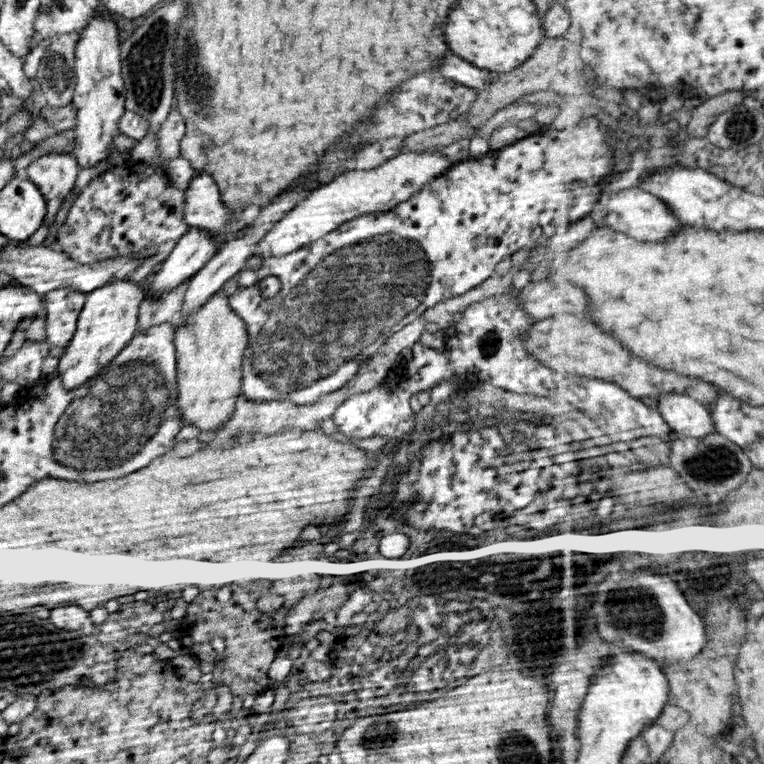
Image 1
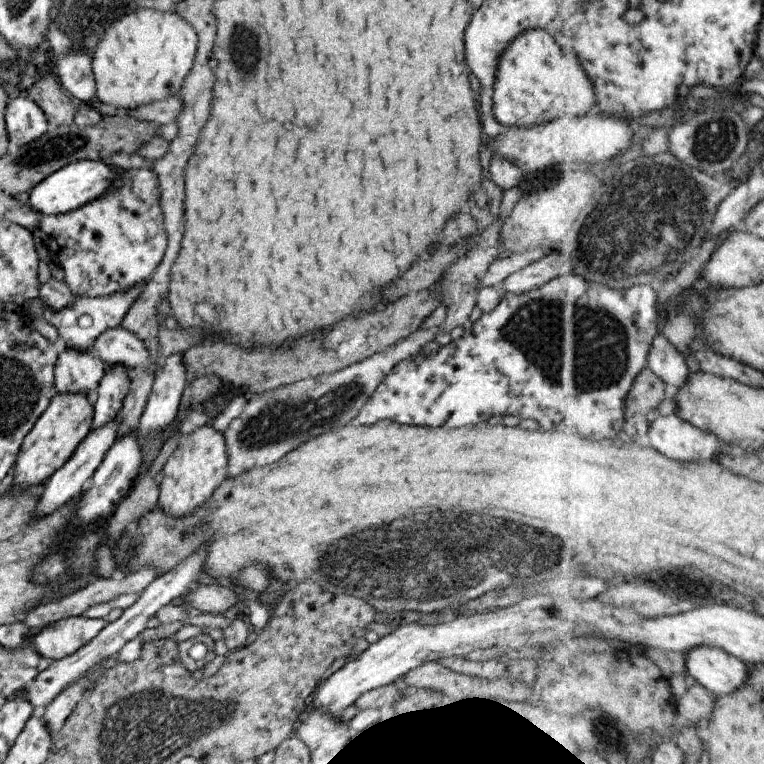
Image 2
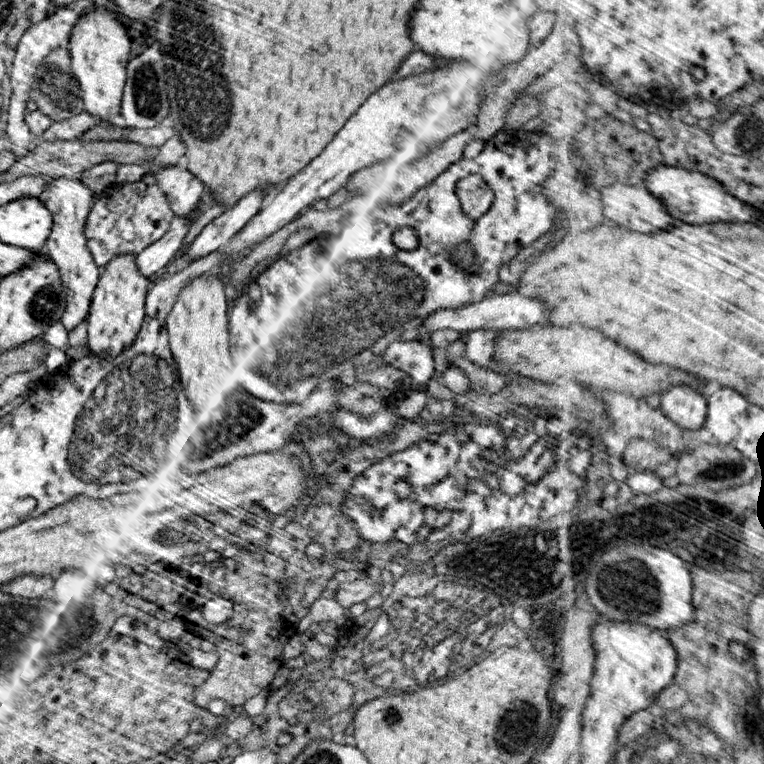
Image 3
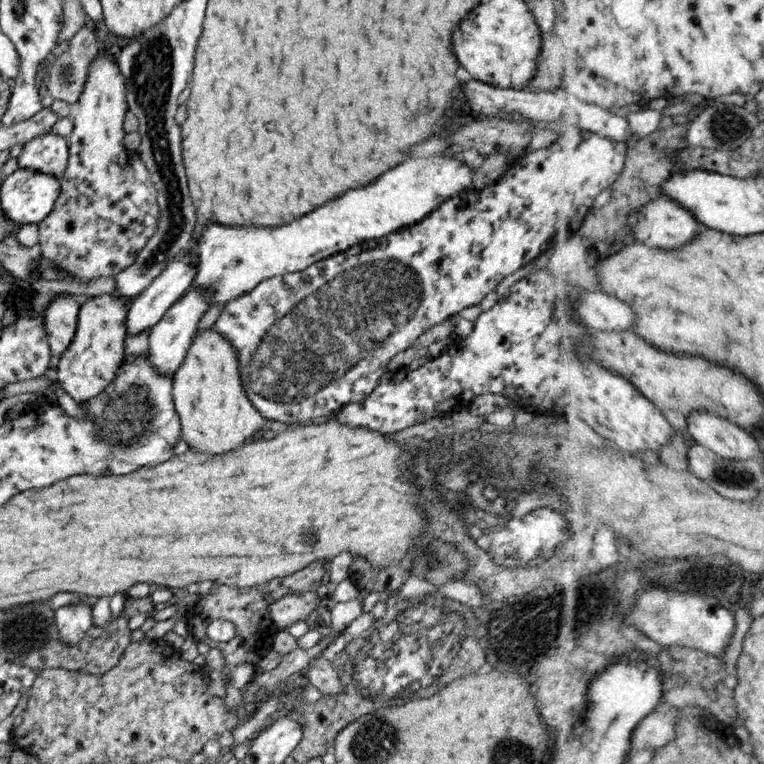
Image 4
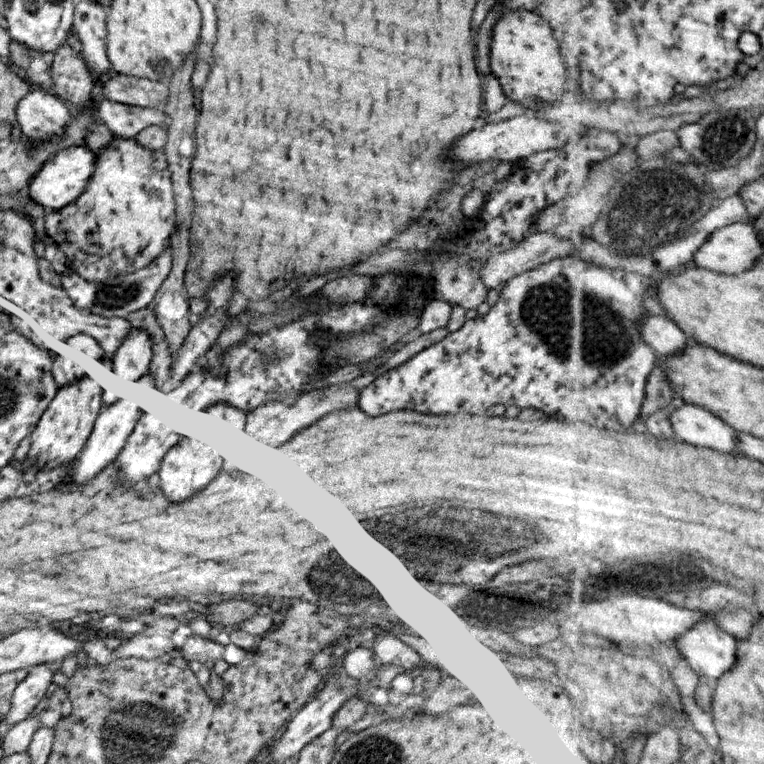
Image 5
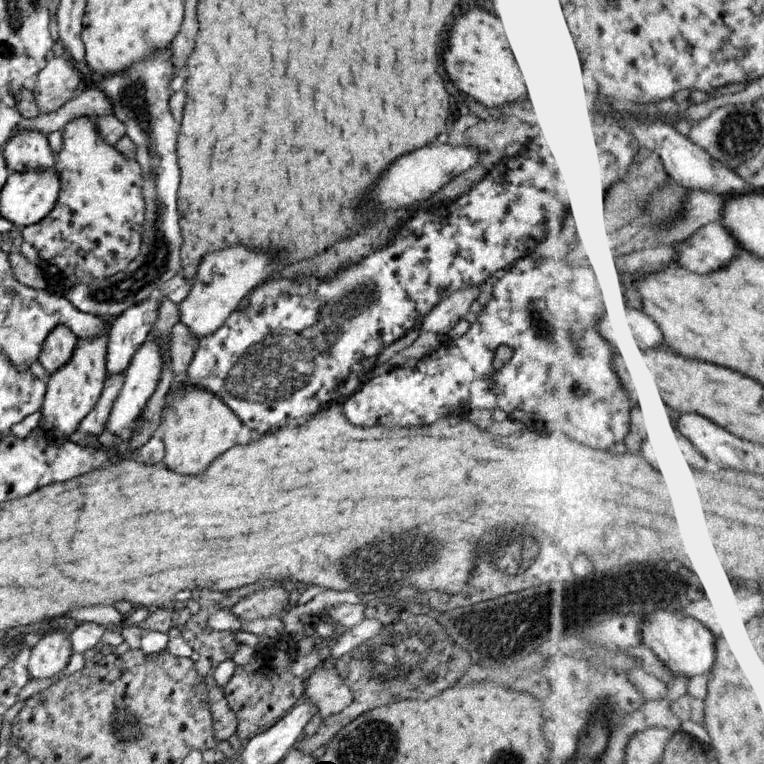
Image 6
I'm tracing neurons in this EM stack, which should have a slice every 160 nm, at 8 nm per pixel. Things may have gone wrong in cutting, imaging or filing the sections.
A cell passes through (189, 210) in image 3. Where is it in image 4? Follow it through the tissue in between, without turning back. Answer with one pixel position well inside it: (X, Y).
(233, 259)

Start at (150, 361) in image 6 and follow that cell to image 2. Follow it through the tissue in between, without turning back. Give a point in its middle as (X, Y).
(69, 481)

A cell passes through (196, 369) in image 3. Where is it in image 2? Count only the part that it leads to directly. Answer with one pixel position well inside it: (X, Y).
(197, 468)

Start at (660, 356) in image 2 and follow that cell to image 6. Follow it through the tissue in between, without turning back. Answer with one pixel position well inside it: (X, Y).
(637, 328)

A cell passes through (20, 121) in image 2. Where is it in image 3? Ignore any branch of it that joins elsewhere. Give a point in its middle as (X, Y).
(70, 202)

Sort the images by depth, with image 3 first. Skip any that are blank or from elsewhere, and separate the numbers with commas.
3, 1, 4, 6, 5, 2

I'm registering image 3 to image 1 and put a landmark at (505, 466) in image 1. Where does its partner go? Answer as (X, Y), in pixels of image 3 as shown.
(504, 473)

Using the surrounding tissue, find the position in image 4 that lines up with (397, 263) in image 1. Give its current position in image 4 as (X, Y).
(397, 287)

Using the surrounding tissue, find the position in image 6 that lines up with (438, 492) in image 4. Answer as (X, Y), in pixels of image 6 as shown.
(433, 503)

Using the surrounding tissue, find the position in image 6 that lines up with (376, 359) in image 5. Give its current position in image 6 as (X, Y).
(362, 370)

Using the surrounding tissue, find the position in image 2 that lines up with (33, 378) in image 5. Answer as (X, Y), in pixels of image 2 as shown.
(37, 373)

